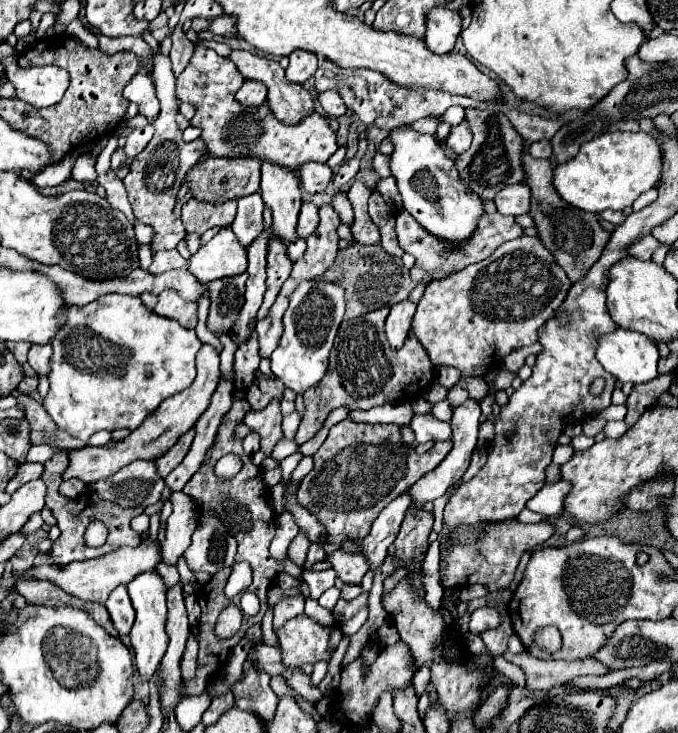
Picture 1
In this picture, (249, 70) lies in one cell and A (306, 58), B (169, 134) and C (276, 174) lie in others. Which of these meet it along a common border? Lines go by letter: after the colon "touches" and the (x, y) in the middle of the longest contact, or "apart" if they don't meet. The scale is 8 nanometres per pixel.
A: touches (290, 80)
B: apart
C: apart

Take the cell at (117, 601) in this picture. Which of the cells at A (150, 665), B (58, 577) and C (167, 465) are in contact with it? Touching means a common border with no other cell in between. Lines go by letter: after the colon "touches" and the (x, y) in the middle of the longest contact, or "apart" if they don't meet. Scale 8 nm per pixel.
A: touches (132, 607)
B: touches (112, 590)
C: apart

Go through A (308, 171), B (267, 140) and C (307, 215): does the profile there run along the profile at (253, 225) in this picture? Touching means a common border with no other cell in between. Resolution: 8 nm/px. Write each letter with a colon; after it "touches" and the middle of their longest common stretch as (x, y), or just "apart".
A: apart
B: apart
C: apart

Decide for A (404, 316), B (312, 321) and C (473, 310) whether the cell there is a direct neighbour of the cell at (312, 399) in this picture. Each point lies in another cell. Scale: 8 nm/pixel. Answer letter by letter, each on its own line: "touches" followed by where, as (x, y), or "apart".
A: touches (387, 337)
B: touches (328, 359)
C: touches (424, 349)

